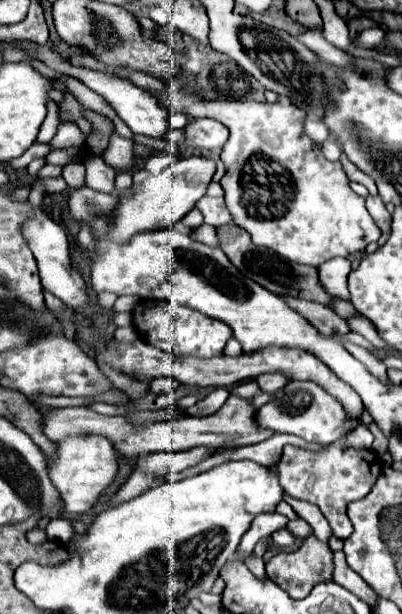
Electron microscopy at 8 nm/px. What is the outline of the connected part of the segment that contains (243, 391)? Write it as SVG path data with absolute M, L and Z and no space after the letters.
M250 380L247 383L244 382L241 385L232 389L231 394L237 395L241 398L252 399L259 392L259 387L254 380Z

